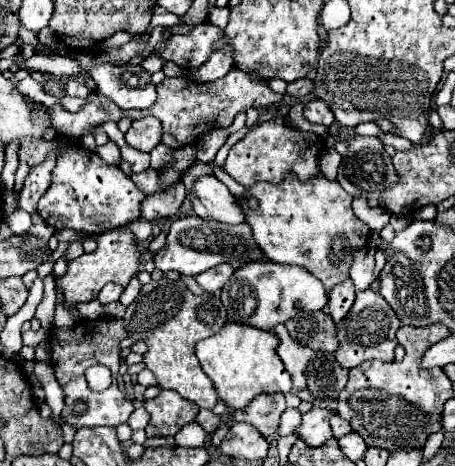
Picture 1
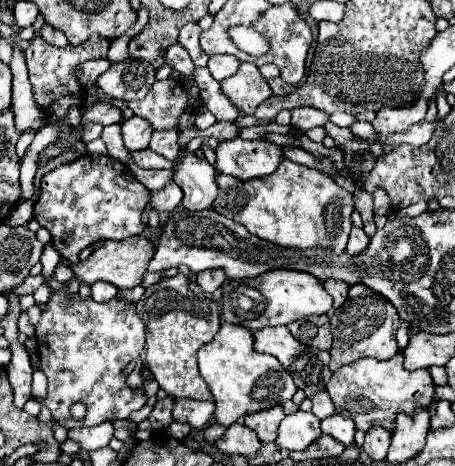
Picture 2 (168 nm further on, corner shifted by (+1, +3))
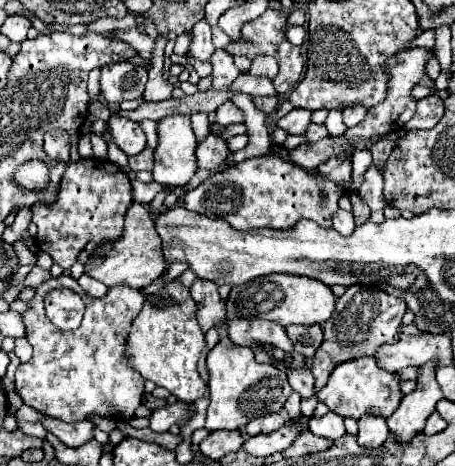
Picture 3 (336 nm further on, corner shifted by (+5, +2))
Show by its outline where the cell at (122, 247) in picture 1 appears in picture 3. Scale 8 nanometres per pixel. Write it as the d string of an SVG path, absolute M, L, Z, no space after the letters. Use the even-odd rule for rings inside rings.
M134 203L130 207L130 213L126 213L122 237L118 237L116 241L110 241L110 243L100 243L96 247L96 251L90 255L84 269L90 277L102 281L106 287L128 285L134 289L142 289L142 287L150 285L156 277L160 277L166 269L166 263L162 261L160 237L154 231L154 219L152 219L148 207Z

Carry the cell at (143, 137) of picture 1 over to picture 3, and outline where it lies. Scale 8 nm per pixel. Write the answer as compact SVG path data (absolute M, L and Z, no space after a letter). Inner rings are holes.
M112 115L108 125L110 125L110 131L112 131L112 141L126 155L138 155L146 147L146 135L144 135L144 131L140 129L138 123Z

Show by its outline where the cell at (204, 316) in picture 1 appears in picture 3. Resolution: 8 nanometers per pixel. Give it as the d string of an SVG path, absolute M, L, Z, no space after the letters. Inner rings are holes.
M178 279L164 285L154 295L148 295L142 311L134 319L128 337L128 353L132 367L158 387L168 389L176 399L194 403L206 395L206 383L198 373L198 359L206 347L204 331L198 323L198 305L190 297L188 287Z

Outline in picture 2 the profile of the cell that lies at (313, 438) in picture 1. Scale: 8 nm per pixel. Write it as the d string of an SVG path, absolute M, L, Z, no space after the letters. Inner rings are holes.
M298 410L282 420L274 444L280 450L302 450L308 448L308 444L312 444L320 434L320 420L312 412Z

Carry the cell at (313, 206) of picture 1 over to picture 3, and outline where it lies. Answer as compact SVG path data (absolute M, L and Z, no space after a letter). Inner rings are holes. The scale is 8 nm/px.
M266 155L266 157L252 157L246 159L234 169L216 173L202 181L196 189L190 189L184 197L184 207L194 211L194 213L206 213L206 217L222 217L226 219L234 229L238 231L250 231L250 229L292 229L298 221L310 219L316 221L320 227L330 229L332 227L332 215L338 211L338 199L342 197L344 189L338 187L334 181L328 177L320 177L316 171L306 171L280 155Z

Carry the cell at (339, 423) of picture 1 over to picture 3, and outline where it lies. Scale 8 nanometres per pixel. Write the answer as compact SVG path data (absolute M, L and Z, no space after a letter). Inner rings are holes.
M310 369L290 371L288 373L288 381L290 381L292 389L302 395L302 399L310 399L310 397L316 395L316 391L314 391L314 377L312 377Z

